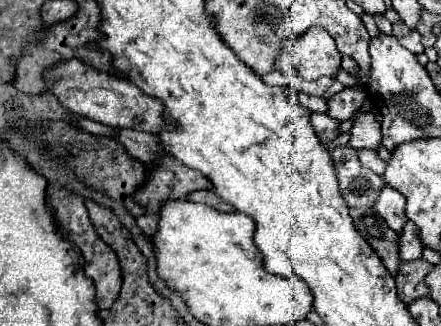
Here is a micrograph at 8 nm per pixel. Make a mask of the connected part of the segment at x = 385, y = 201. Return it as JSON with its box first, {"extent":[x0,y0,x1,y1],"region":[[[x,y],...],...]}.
{"extent":[373,185,407,233],"region":[[[385,185],[383,193],[379,195],[379,201],[375,201],[373,207],[393,231],[397,233],[403,231],[403,225],[407,223],[407,215],[405,215],[405,197],[399,191]]]}

